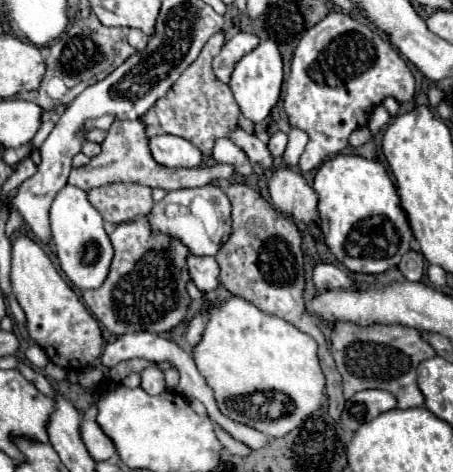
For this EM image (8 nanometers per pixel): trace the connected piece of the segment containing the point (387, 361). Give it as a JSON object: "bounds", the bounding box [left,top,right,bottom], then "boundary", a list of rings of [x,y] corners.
{"bounds":[331,322,435,408],"boundary":[[[337,322],[331,332],[333,358],[343,376],[343,394],[351,398],[359,390],[381,388],[397,398],[397,408],[417,408],[425,404],[425,396],[417,386],[417,366],[435,356],[431,344],[415,328],[405,326],[355,326]]]}

